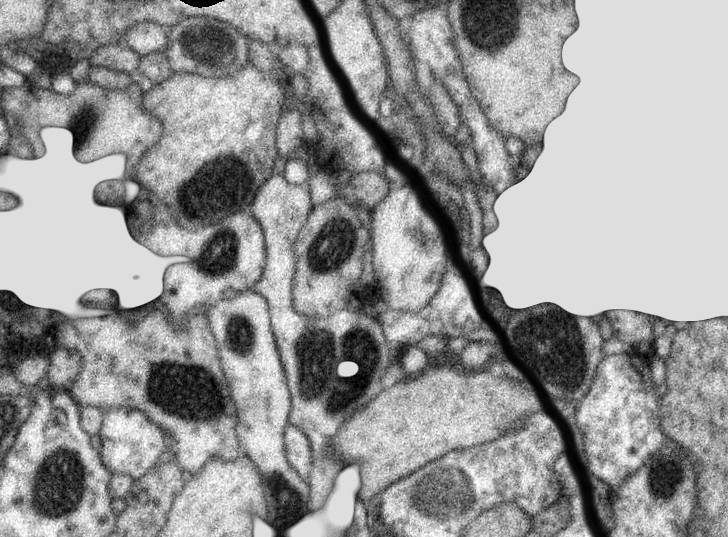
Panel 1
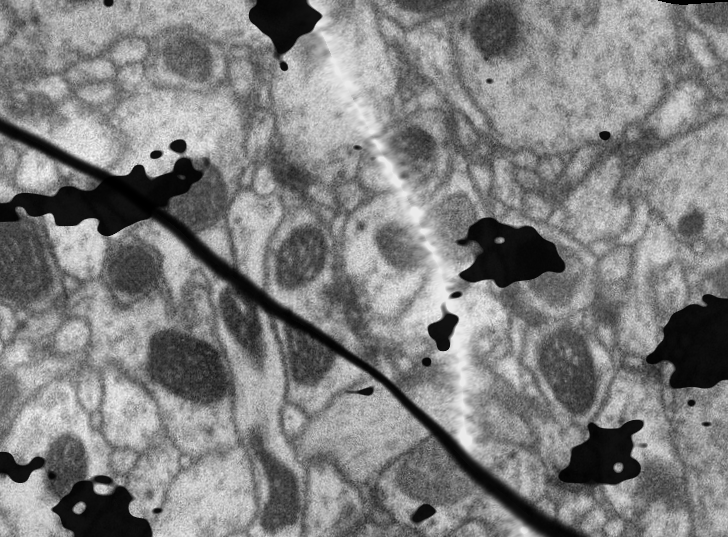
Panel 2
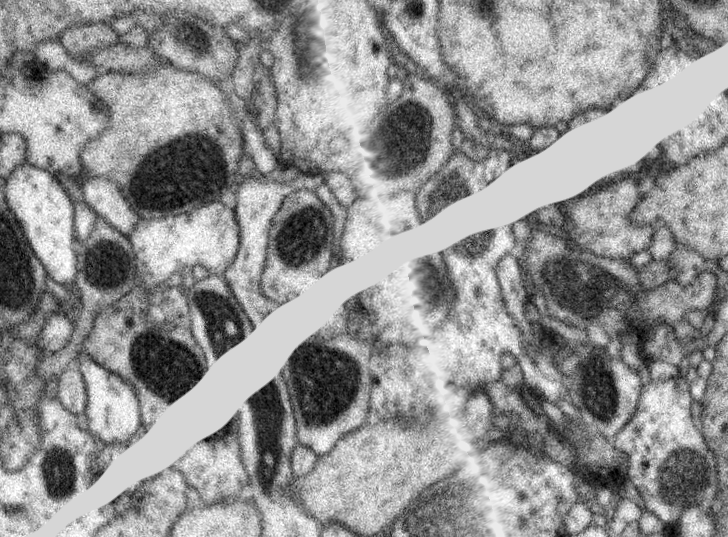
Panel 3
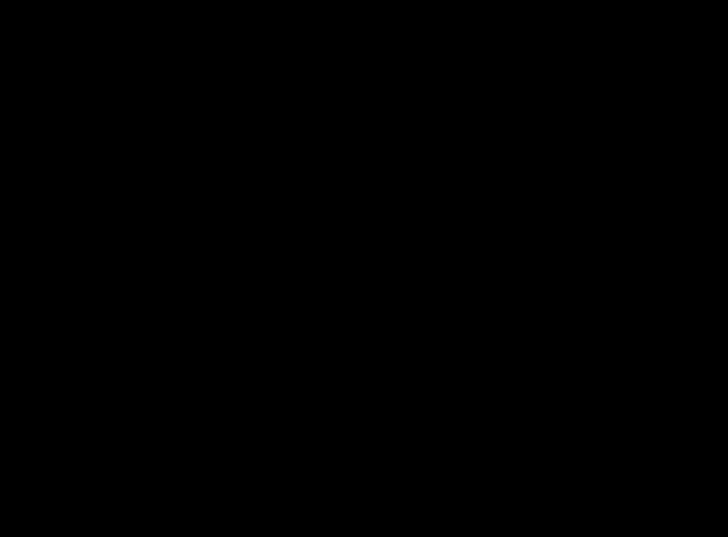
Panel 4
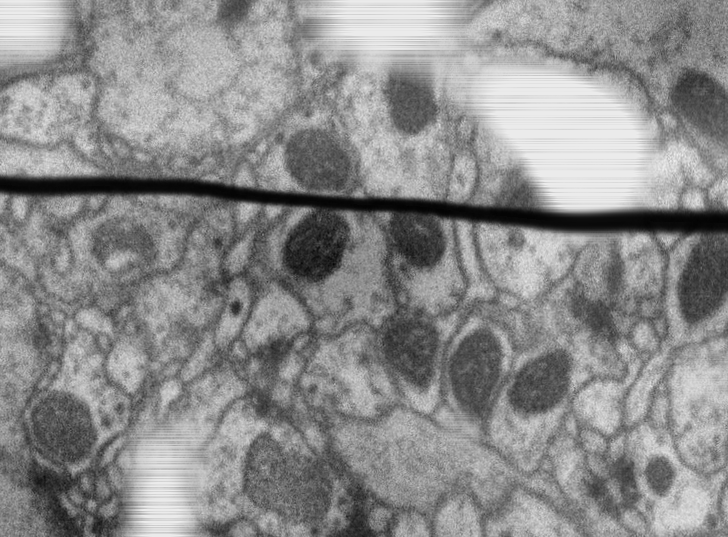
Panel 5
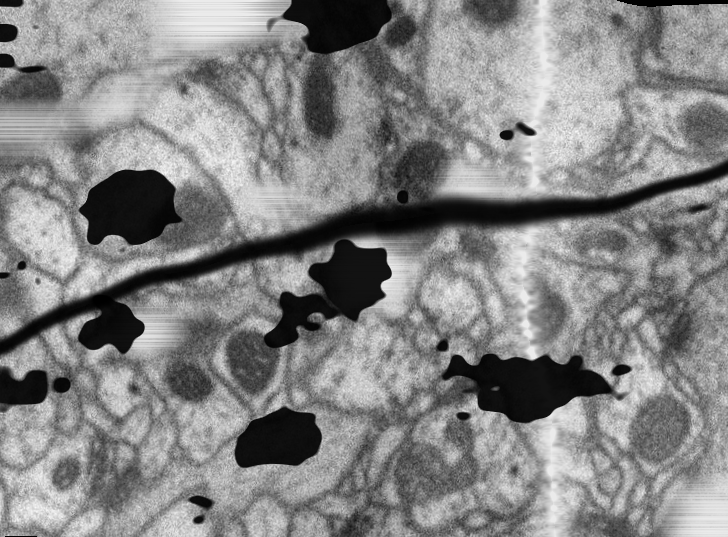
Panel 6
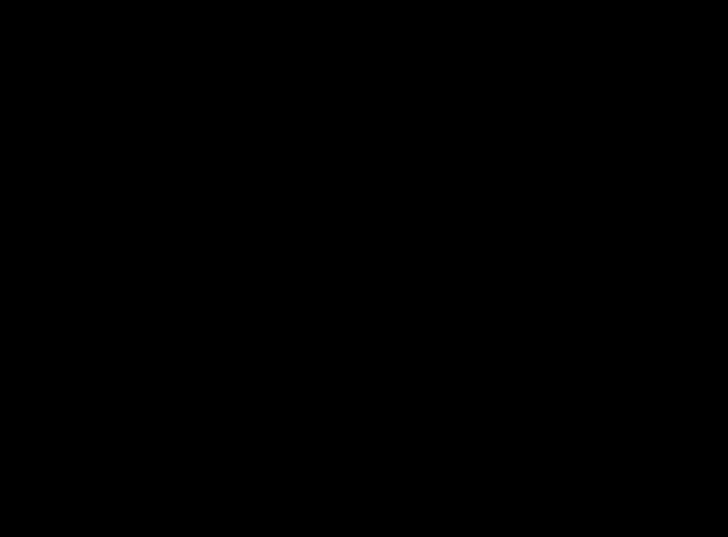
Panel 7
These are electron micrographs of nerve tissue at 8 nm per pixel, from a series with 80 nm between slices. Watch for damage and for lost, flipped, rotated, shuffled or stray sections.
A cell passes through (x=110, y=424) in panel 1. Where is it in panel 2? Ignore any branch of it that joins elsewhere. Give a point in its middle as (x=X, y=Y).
(x=130, y=419)

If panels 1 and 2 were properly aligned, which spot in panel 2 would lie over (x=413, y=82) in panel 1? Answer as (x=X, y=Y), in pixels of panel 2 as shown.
(x=424, y=93)

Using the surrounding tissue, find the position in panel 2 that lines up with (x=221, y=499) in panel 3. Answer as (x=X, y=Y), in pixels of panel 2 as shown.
(x=213, y=461)

